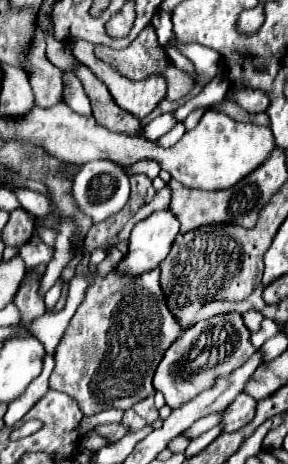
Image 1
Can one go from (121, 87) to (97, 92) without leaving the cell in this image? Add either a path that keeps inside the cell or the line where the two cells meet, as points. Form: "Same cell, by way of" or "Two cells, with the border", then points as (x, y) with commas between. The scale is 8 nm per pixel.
Two cells, with the border (79, 63), (88, 66), (94, 73), (94, 76), (97, 76), (108, 87), (108, 92), (112, 95), (114, 102), (122, 110), (127, 110), (141, 121)

